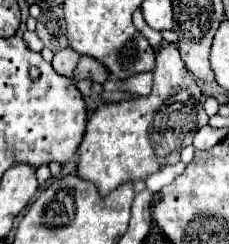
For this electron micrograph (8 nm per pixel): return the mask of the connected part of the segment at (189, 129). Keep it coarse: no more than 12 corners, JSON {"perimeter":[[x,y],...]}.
{"perimeter":[[174,42],[148,96],[98,106],[78,174],[102,196],[180,162],[208,124]]}

